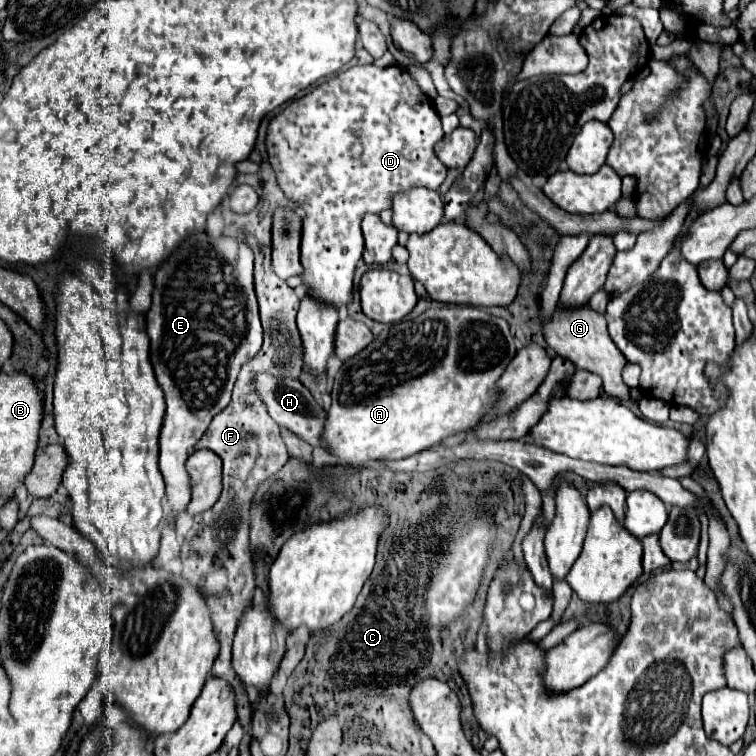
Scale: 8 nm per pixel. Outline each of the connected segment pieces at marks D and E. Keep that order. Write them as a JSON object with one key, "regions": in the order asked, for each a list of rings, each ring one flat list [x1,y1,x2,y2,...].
{"regions":[[[363,65,363,67,351,67,347,71,341,71,339,75,331,77,329,81,321,83,319,87,315,87,311,93,307,93,305,97,295,99,291,105,287,105,281,113,277,113,267,129,267,137,265,137,265,147,269,153,269,163,275,171,277,177,277,185,281,187,281,191,297,205,301,205,301,209,305,211,303,217,303,229,301,229,301,265,305,267,303,273,303,281,305,281,305,289,309,295,313,295,315,299,321,299,323,303,333,303,333,305,347,305,351,303,351,291,353,291,353,271,357,261,361,259,363,253,363,235,361,235,361,219,365,213,381,213,383,209,391,209,391,195,397,191,409,191,413,187,427,187,437,191,439,185,443,183,447,169,445,165,437,159,433,147,437,141,443,139,443,129,441,129,441,119,437,115,437,111,433,109,433,103,429,101,429,97,421,91,421,87,417,85,417,81,411,77,411,73,399,65,391,65,385,69,379,69,375,65]],[[207,233,189,235,153,273,153,299,145,313,151,337,151,363,165,393,167,413,161,427,159,467,167,483,167,511,177,517,185,511,191,489,185,461,195,443,207,431,211,419,231,401,233,383,243,363,253,359,263,343,257,297,253,287,253,251,249,245,231,237,211,237]]]}

